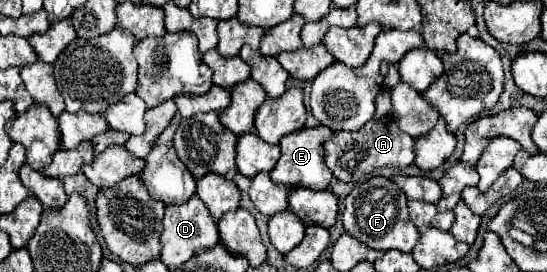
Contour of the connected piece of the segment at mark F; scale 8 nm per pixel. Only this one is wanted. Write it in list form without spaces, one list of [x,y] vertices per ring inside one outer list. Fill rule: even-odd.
[[[371,177],[365,183],[357,185],[345,197],[345,211],[341,219],[349,235],[377,251],[397,249],[401,253],[411,253],[421,239],[419,229],[409,221],[405,193],[391,179],[385,177]]]

